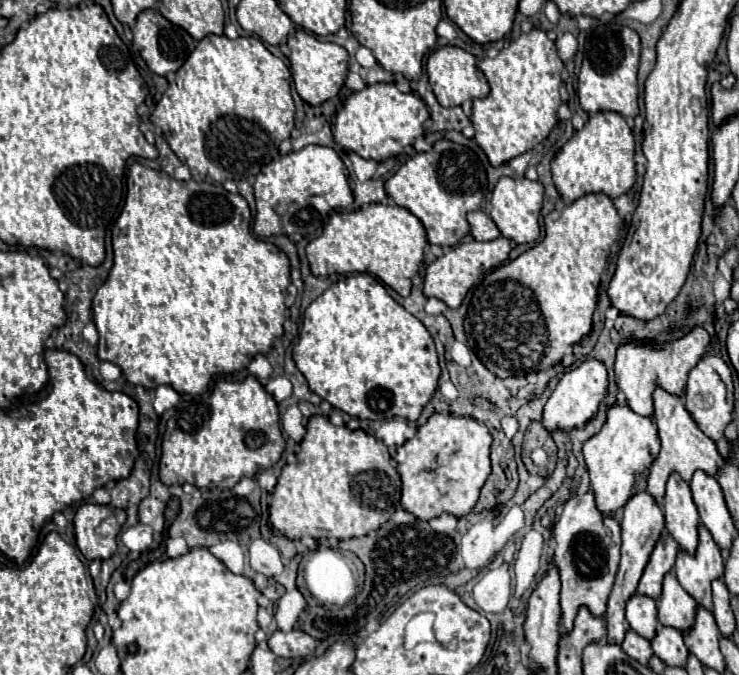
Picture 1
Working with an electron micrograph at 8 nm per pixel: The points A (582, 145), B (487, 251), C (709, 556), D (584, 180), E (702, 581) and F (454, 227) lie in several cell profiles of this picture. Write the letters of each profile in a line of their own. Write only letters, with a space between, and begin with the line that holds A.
A D
B
C E
F

